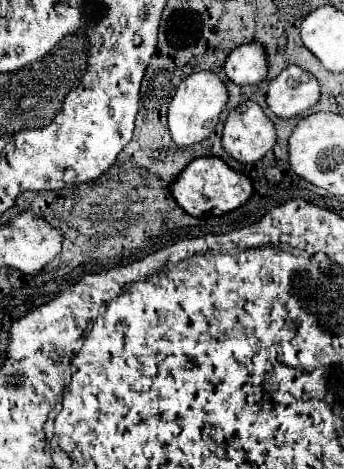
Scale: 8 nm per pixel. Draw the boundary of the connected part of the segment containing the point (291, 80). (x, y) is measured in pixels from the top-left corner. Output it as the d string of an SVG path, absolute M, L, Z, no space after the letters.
M298 66L282 70L266 88L268 108L280 118L294 118L310 110L318 100L320 84Z

